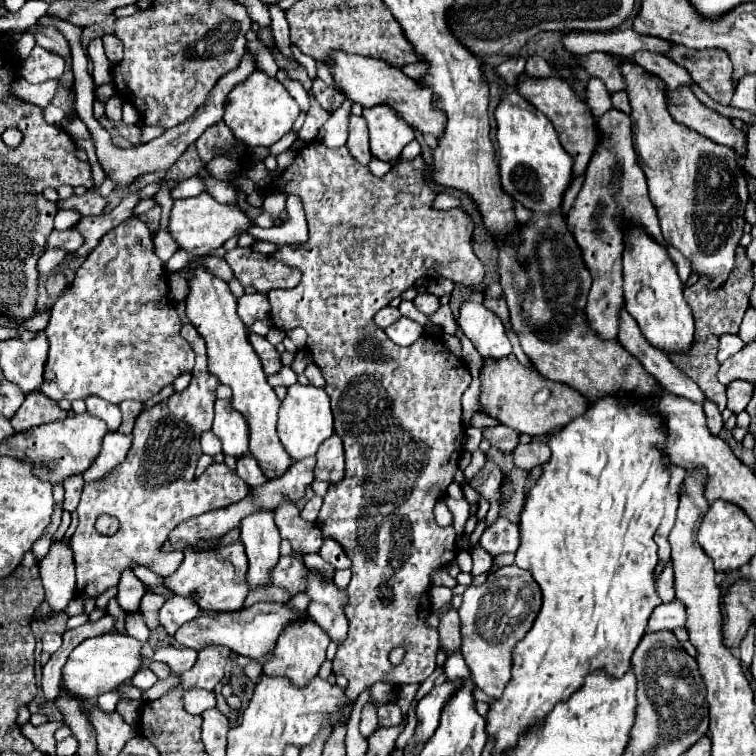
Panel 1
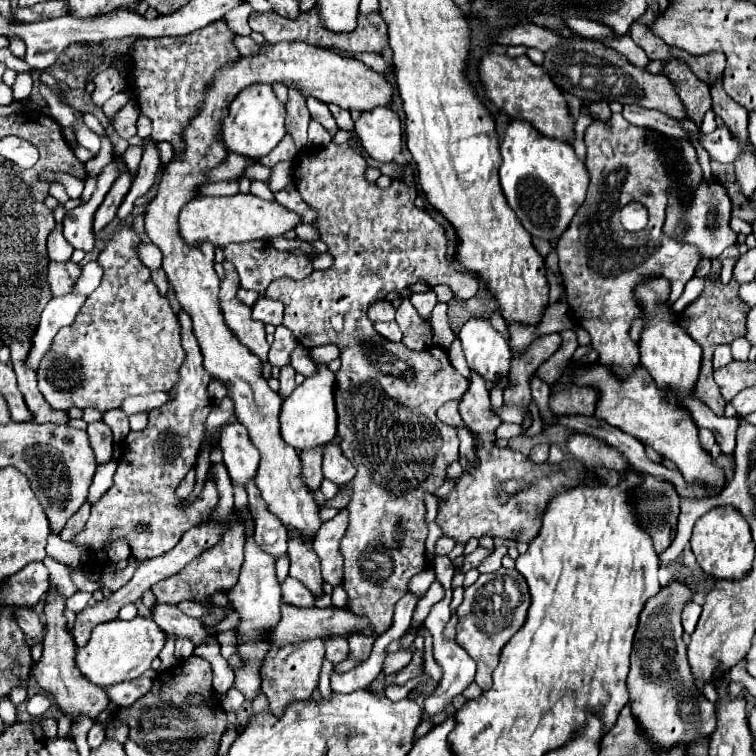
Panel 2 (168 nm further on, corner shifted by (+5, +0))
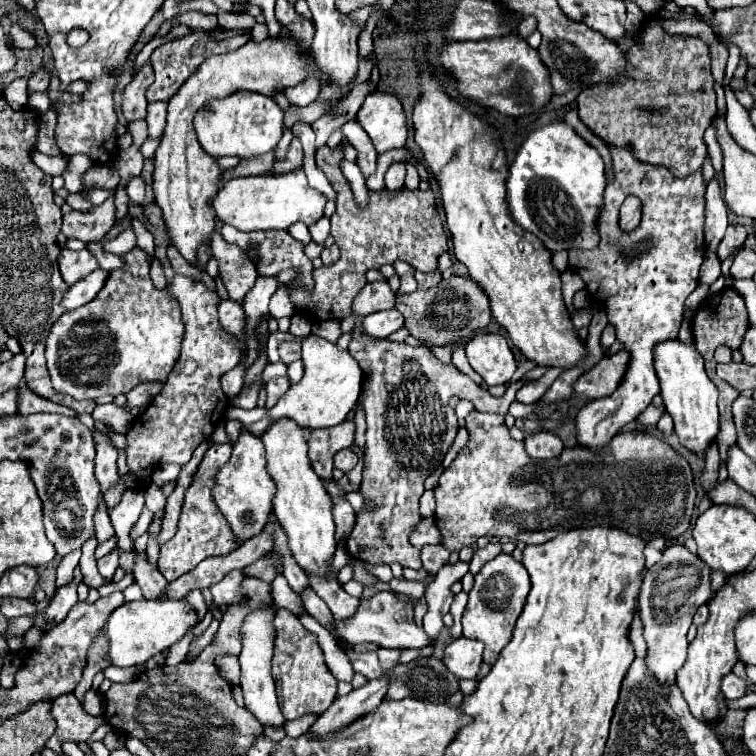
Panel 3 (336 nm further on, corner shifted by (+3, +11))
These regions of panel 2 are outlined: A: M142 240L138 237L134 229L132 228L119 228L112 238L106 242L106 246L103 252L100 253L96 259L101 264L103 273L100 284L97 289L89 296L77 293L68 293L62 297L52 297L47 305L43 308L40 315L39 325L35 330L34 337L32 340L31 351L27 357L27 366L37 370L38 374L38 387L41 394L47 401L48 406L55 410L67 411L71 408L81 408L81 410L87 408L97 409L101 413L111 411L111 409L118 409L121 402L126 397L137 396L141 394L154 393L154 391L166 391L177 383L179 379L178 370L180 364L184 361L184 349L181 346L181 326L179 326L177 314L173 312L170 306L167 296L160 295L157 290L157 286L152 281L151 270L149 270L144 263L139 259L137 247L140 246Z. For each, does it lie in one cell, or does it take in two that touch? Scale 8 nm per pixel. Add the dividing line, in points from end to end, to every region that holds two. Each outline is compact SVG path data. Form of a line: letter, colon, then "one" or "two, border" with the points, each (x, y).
A: two, border (87, 296), (74, 321), (63, 326), (54, 335), (50, 347), (40, 358), (37, 369)

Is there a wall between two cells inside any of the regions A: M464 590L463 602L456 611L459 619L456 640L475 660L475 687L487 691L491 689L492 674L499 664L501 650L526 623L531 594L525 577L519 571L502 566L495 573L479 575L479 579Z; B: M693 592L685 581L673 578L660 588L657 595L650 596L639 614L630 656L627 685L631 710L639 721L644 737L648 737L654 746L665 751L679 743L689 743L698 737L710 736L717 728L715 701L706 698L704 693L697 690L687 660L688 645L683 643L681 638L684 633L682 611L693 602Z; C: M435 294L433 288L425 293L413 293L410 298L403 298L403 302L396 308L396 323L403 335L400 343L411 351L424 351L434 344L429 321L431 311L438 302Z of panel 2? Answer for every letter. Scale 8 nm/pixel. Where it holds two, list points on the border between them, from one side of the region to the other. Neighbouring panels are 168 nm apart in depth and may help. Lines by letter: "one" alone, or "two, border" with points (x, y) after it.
A: one
B: one
C: two, border (410, 298), (410, 302), (416, 311), (428, 321)

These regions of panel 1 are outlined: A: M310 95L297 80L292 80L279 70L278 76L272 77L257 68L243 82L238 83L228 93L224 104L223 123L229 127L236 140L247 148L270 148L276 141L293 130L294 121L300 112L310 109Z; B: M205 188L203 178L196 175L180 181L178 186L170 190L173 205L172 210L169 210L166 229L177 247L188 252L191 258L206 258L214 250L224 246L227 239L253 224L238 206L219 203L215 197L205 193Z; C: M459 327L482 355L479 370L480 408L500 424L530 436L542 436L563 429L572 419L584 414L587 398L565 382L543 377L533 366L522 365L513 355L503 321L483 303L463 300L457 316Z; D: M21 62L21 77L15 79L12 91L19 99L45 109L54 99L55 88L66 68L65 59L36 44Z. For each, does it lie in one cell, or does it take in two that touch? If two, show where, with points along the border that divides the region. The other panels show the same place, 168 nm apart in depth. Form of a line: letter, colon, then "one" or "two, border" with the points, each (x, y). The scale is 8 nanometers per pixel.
A: two, border (278, 76), (278, 79), (301, 110)
B: two, border (204, 192), (188, 198), (176, 198), (173, 201)
C: two, border (512, 354), (500, 358), (483, 358)
D: two, border (22, 78), (32, 83), (52, 78), (58, 80)

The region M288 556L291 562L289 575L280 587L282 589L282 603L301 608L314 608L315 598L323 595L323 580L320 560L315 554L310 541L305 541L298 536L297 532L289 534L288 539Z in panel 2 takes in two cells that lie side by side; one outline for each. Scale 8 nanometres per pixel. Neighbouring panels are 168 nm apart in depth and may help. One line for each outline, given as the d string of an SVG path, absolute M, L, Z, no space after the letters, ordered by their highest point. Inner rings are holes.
M297 532L289 534L288 556L291 562L289 577L297 579L315 597L323 595L323 580L320 560L310 541L305 541Z
M287 577L282 584L282 603L301 608L314 608L315 596L311 594L311 591L307 590L307 587L303 586L303 583Z

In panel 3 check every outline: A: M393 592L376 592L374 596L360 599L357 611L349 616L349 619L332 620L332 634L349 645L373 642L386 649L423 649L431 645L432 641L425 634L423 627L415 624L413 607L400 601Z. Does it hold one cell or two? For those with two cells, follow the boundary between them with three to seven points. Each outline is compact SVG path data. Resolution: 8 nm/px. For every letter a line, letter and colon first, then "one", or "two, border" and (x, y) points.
A: one

